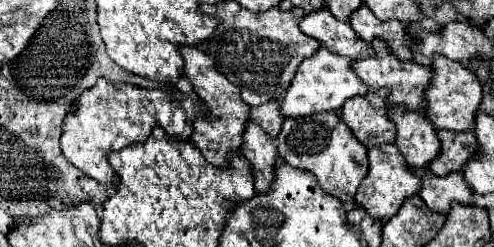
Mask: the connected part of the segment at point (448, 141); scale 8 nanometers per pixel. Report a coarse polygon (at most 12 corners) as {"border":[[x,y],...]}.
{"border":[[436,131],[440,155],[428,169],[434,175],[460,171],[478,151],[472,131]]}

